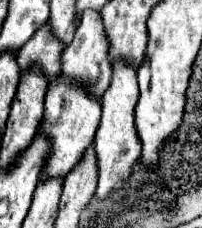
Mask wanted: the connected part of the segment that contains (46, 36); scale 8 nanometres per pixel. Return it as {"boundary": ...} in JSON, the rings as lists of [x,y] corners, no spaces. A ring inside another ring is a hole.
{"boundary":[[[46,23],[32,35],[30,43],[26,43],[22,51],[18,51],[18,65],[22,71],[32,65],[38,65],[52,79],[60,71],[62,51],[64,43],[52,35],[50,23]]]}

